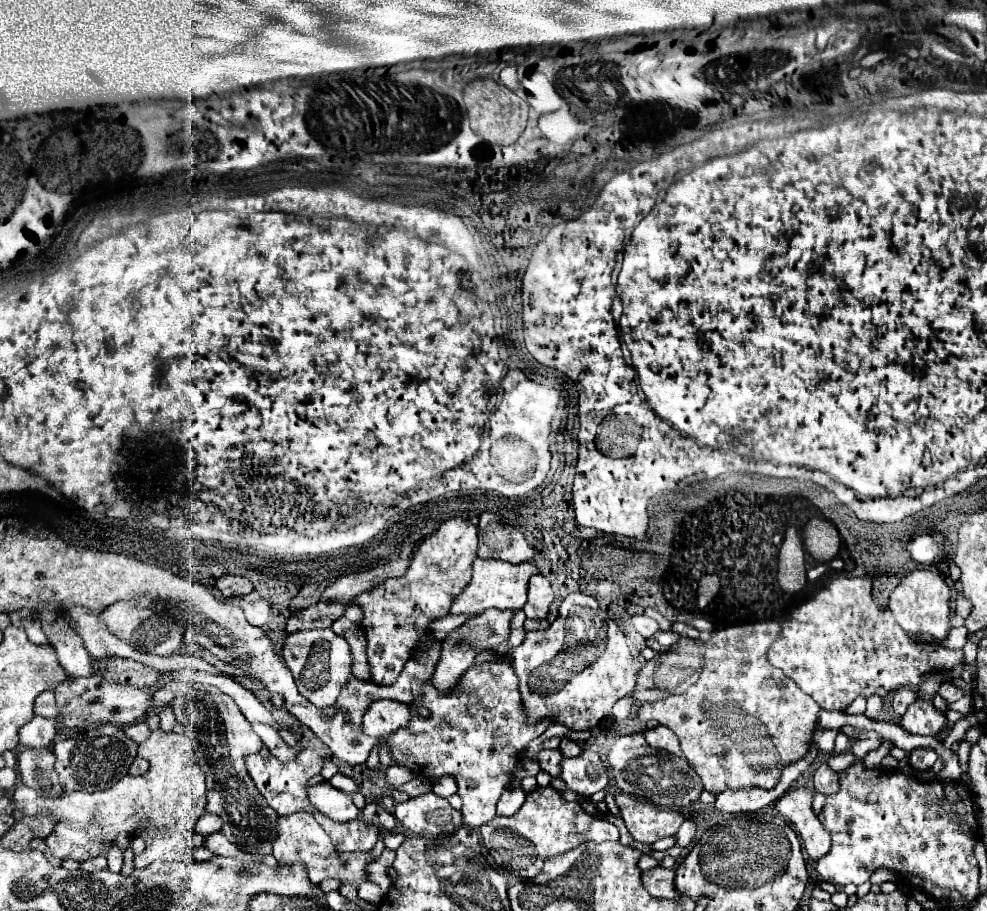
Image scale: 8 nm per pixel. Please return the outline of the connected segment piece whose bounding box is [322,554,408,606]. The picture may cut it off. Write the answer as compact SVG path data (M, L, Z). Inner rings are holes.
M402 554L398 560L392 560L386 566L378 566L378 568L372 568L372 570L366 570L366 572L336 578L330 586L324 588L322 598L328 600L328 602L340 602L340 604L348 606L362 590L366 592L386 578L400 576L400 574L406 572L406 568L408 568L408 556Z

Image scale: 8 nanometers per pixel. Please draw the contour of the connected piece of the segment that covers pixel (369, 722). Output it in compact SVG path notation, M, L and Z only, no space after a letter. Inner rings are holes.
M374 700L364 718L362 732L370 738L388 736L396 728L402 728L408 722L408 706L398 700Z

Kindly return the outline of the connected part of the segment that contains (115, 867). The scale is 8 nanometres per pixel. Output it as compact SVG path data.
M116 844L108 850L106 858L108 858L108 868L112 872L120 872L120 868L122 868L122 850Z

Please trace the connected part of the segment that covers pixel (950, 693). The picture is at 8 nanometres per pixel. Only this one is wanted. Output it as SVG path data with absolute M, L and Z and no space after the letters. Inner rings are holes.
M950 682L942 684L942 686L940 686L940 690L938 690L938 694L940 694L946 702L956 702L956 700L960 700L960 698L962 698L962 690L960 690L960 688L956 688L956 686L954 686L954 684L950 684Z

